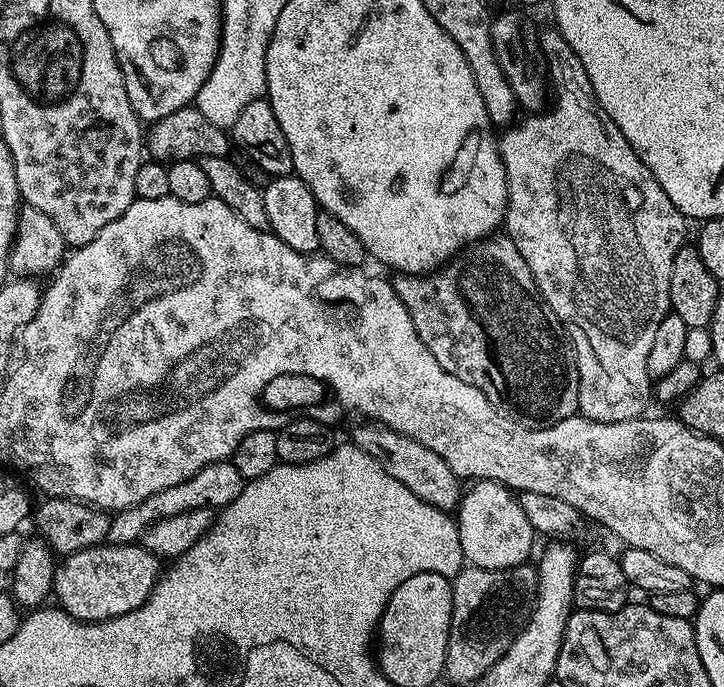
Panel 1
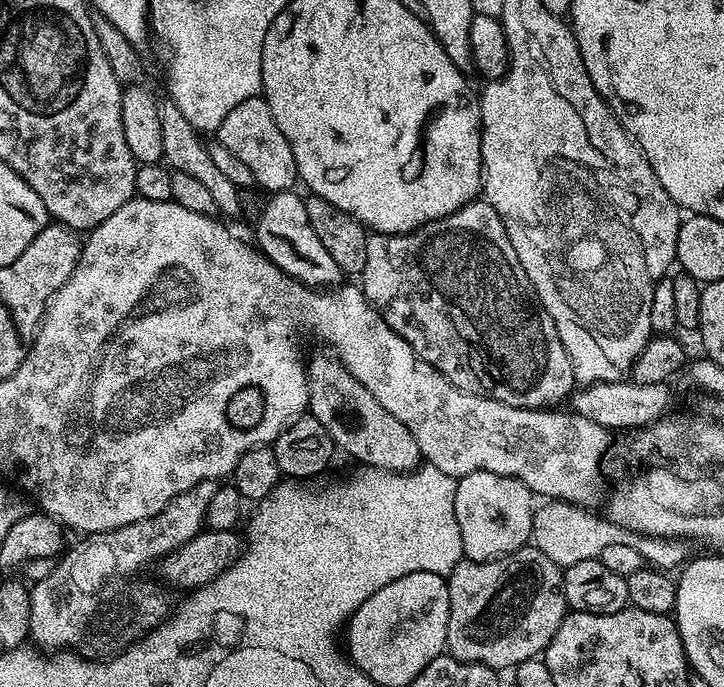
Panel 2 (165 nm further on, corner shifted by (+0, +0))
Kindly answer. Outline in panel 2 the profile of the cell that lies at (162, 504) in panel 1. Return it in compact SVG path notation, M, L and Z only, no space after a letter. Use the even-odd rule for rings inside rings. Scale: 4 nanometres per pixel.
M204 480L198 486L178 494L158 514L142 518L142 522L130 522L130 526L118 526L118 530L89 532L76 545L69 547L56 560L56 568L47 578L35 581L30 588L30 630L31 643L48 650L67 650L86 660L103 662L125 652L131 644L163 624L170 615L170 604L164 596L151 596L148 592L136 592L136 584L131 576L139 574L143 568L155 565L178 546L190 542L205 527L208 507L214 498L217 481Z

